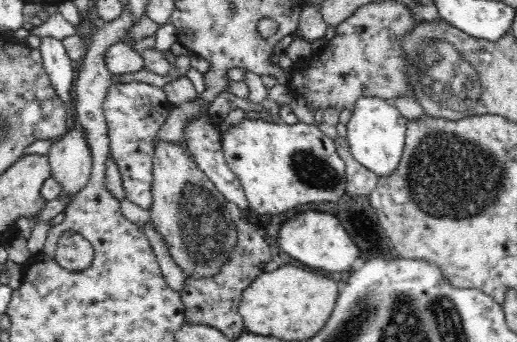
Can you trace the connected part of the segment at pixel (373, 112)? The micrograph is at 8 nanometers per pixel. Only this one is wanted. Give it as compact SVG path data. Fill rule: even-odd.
M360 97L351 114L351 120L347 125L346 139L353 158L367 168L367 170L373 171L378 178L393 176L401 162L403 149L405 149L407 125L408 119L405 119L389 101L379 97Z

